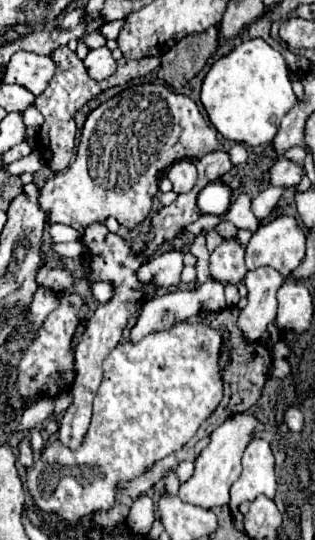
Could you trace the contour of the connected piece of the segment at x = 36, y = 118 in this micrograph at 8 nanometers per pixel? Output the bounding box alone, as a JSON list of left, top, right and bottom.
[23,106,43,128]

